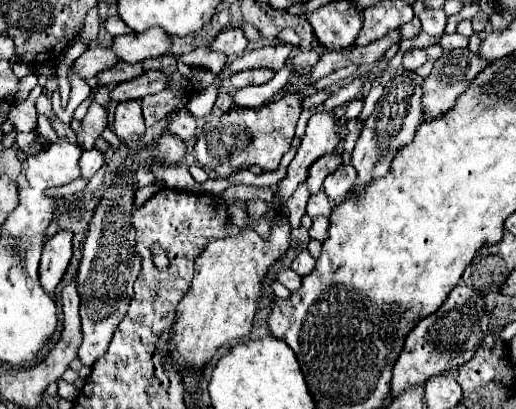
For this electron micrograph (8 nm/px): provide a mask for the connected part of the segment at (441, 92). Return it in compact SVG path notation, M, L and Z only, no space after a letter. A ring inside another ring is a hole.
M468 48L466 50L444 52L444 56L434 62L434 68L432 68L430 76L424 78L424 82L422 82L422 90L424 90L424 96L422 96L422 116L424 116L424 122L434 120L434 118L446 114L448 110L452 110L454 104L456 104L456 98L468 88L472 78L480 70L484 70L486 66L488 64L480 62L480 56L472 54Z

